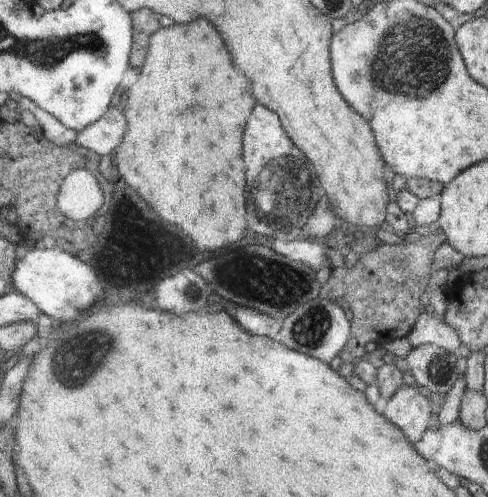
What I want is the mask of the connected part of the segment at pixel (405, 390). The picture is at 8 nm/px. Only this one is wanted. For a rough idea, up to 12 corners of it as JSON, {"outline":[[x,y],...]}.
{"outline":[[406,384],[384,416],[417,444],[430,420],[428,400]]}

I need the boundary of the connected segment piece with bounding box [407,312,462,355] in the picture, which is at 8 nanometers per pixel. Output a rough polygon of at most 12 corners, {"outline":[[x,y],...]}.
{"outline":[[422,313],[407,337],[414,349],[435,345],[458,355],[459,334],[435,313]]}

